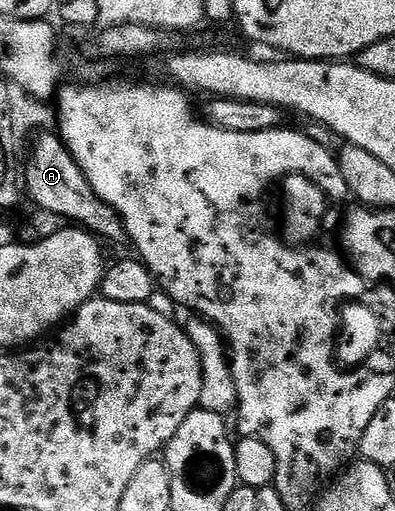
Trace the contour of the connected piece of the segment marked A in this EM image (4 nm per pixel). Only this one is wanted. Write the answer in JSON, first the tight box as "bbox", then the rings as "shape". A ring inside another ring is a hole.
{"bbox":[25,132,127,246],"shape":[[[39,132],[34,135],[35,143],[31,146],[31,155],[25,158],[25,194],[32,198],[47,214],[56,214],[59,218],[68,218],[68,223],[82,228],[88,234],[95,235],[104,243],[112,242],[115,246],[127,246],[127,229],[121,216],[85,180],[85,172],[73,160],[66,141],[55,132]]]}

